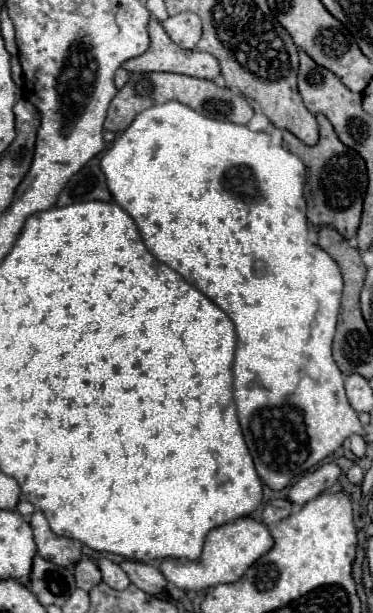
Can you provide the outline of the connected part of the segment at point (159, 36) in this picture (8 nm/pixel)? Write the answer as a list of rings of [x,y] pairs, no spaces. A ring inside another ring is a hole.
[[[150,20],[148,30],[150,30],[150,48],[142,56],[136,56],[136,58],[130,58],[128,62],[124,62],[122,68],[130,70],[130,72],[176,72],[176,74],[186,74],[186,76],[204,78],[204,80],[214,80],[220,76],[218,60],[212,54],[200,52],[200,50],[182,50],[180,46],[176,46],[170,40],[170,36],[166,34],[166,30],[162,28],[162,24],[158,20]]]

